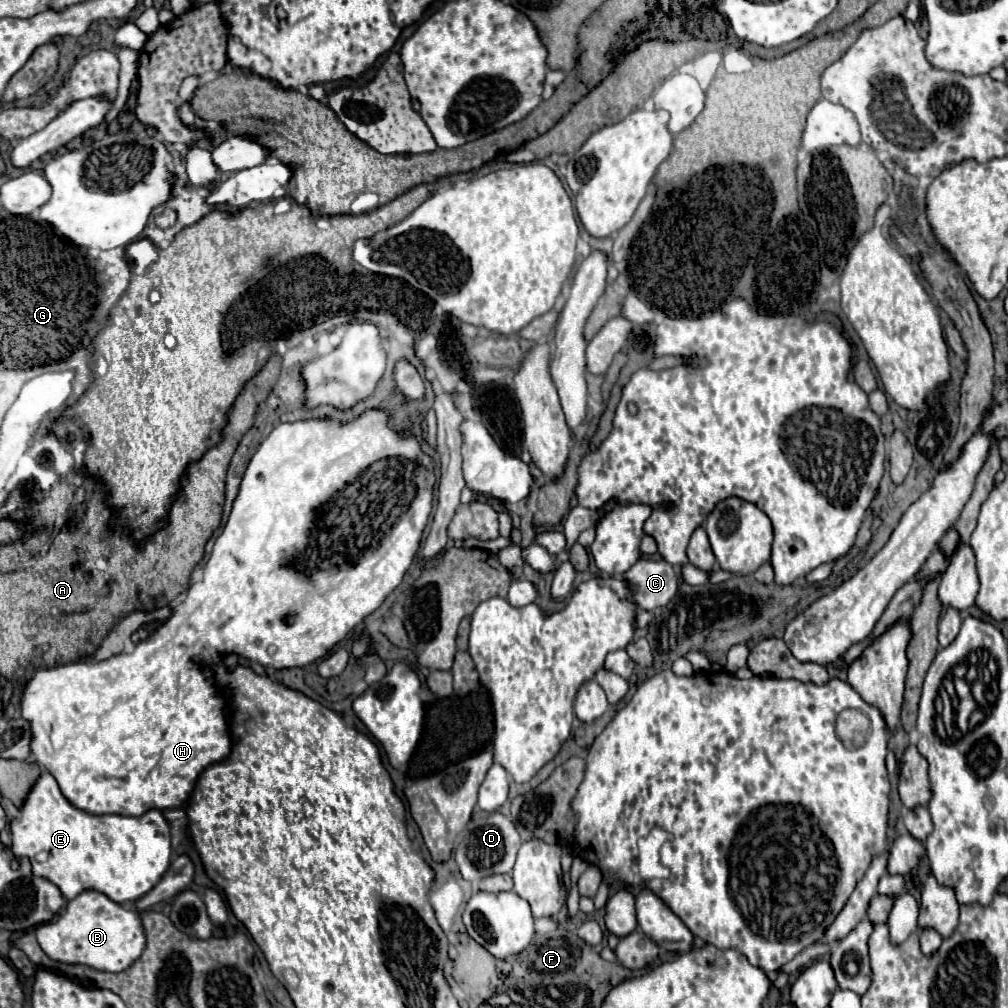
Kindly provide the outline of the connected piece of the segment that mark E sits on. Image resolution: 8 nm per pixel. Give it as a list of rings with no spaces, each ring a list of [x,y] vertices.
[[[41,772],[31,792],[23,800],[19,808],[19,818],[11,820],[11,836],[13,836],[13,868],[19,868],[21,858],[29,858],[31,870],[35,876],[53,882],[65,900],[73,900],[83,890],[97,890],[111,898],[113,902],[127,906],[135,904],[141,896],[145,896],[165,874],[171,862],[171,836],[169,824],[163,818],[161,810],[151,808],[141,816],[95,816],[85,810],[75,808],[59,790],[57,780],[49,772]]]

